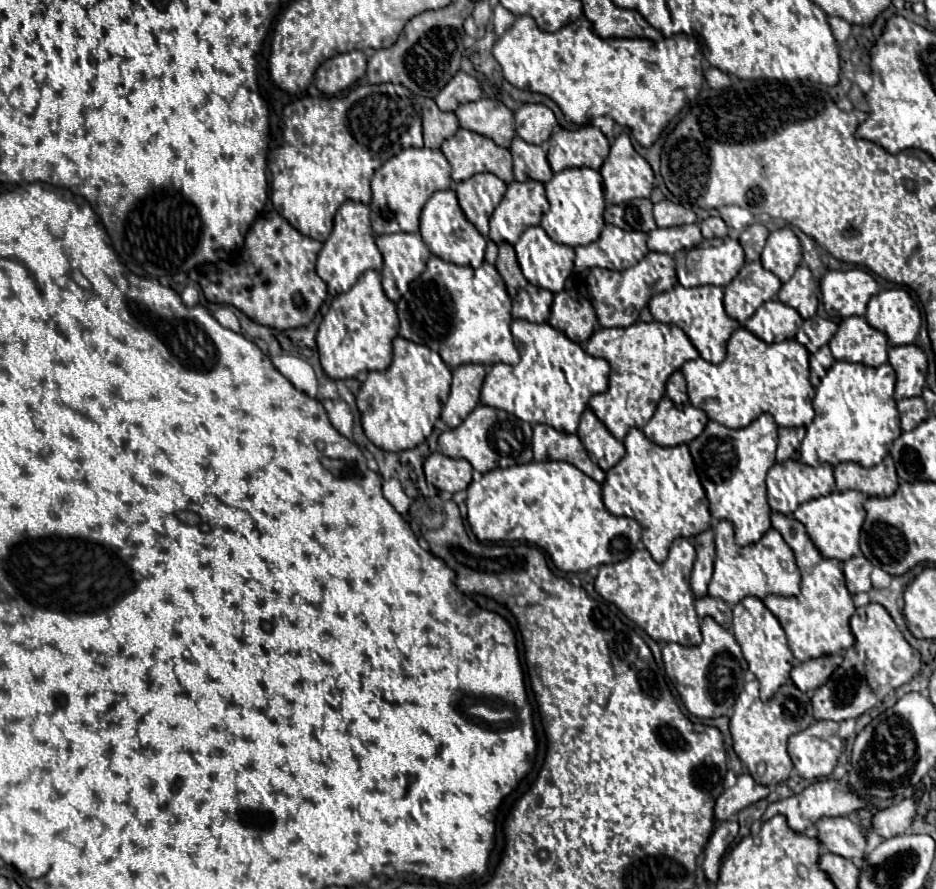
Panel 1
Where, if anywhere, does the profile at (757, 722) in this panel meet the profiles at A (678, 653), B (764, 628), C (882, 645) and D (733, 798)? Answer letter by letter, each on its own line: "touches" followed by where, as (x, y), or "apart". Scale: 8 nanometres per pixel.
A: touches (737, 697)
B: touches (758, 691)
C: touches (812, 707)
D: touches (755, 780)

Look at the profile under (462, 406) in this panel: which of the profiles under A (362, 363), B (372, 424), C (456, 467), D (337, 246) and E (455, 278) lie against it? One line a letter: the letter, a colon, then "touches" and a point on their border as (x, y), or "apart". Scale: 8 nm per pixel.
A: apart
B: touches (448, 394)
C: apart
D: apart
E: touches (469, 363)

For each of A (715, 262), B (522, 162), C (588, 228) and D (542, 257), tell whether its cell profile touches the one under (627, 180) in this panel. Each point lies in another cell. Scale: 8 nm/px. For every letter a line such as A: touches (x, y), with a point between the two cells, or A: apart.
A: apart
B: apart
C: touches (602, 186)
D: apart

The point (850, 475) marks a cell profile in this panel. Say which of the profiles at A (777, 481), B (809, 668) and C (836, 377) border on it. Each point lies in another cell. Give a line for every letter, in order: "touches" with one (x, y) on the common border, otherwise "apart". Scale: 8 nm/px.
A: touches (833, 478)
B: apart
C: touches (860, 464)

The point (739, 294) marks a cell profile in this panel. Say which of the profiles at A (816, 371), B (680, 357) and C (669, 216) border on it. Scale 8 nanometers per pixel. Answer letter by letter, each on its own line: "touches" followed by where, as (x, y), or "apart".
A: apart
B: apart
C: apart

